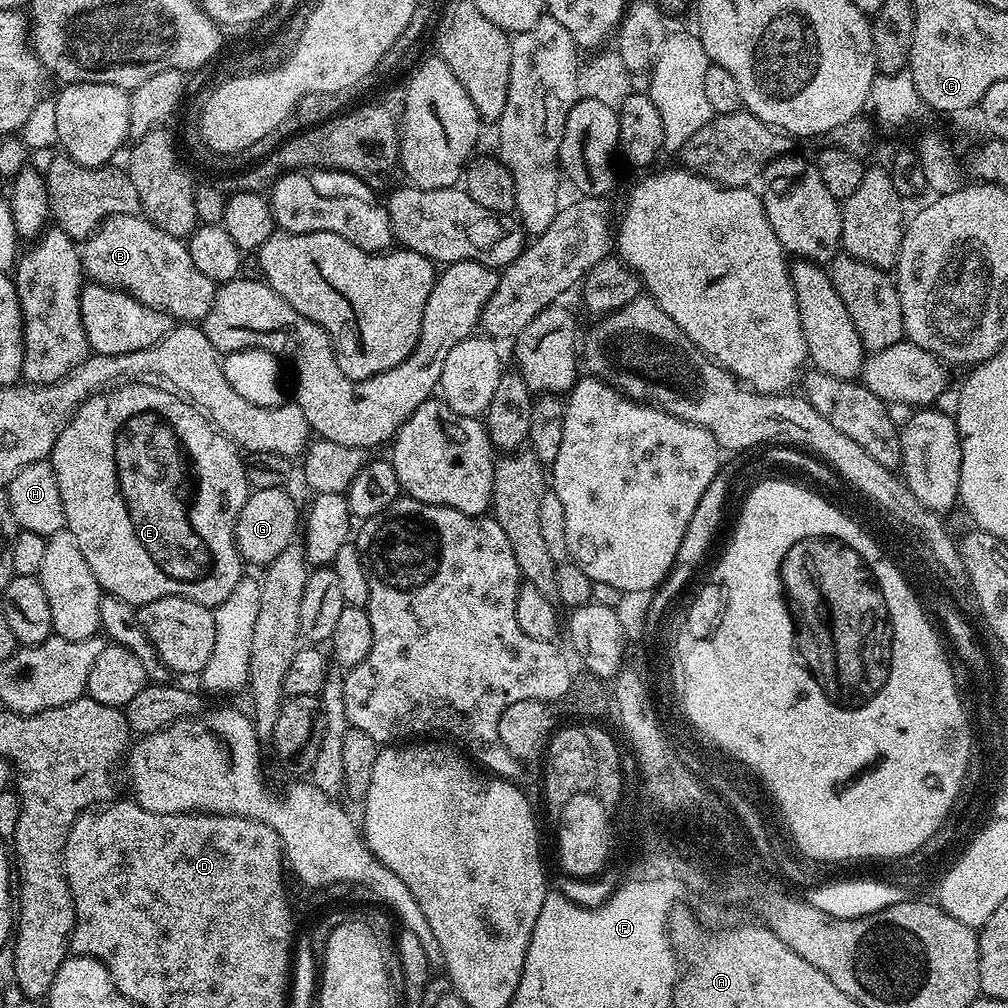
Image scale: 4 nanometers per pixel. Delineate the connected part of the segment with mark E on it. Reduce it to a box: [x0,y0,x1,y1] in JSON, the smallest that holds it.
[50,382,248,610]

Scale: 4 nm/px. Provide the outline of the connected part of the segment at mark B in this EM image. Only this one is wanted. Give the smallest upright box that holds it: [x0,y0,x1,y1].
[80,215,217,322]

